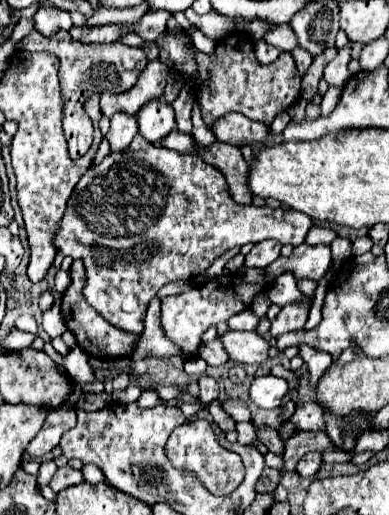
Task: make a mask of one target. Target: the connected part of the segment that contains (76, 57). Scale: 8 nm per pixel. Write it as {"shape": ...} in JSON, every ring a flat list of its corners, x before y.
{"shape":[[32,30,20,42,20,48,30,50,30,52,38,52,38,50,54,52,60,58,60,70,58,72,60,72,60,88,62,88,62,100,64,100,62,124,64,124,64,134,66,134,68,150,70,150,72,158,80,158,93,142,93,124,84,111,86,98,94,92,120,94,120,92,130,90,148,64,148,58,146,58,142,48,126,46,122,42,82,44,82,42,72,40,72,36,68,32,58,32,50,38,46,38,44,34,38,34,36,30]]}

